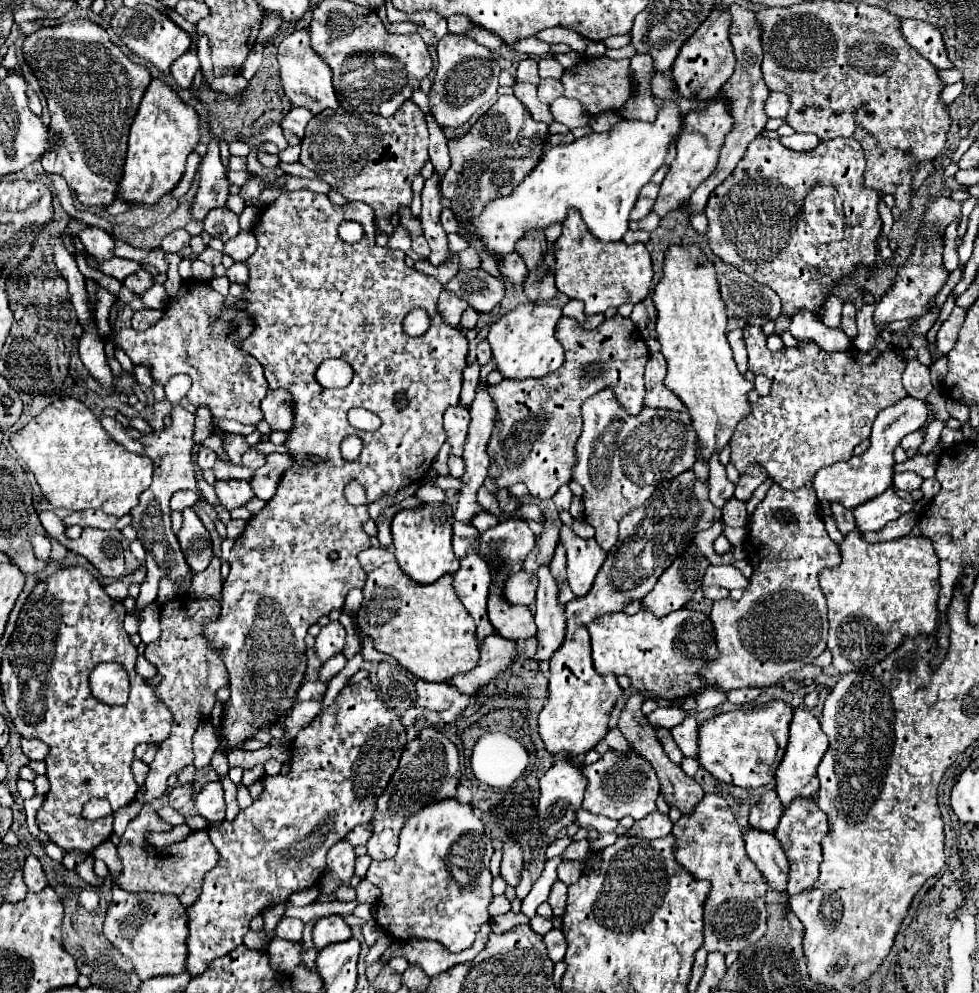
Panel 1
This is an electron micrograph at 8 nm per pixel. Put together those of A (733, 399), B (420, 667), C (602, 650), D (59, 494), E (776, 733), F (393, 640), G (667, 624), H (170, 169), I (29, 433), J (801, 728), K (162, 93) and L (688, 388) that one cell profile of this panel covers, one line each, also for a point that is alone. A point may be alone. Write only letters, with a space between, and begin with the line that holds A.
A L
B F
C G
D I
E
H K
J

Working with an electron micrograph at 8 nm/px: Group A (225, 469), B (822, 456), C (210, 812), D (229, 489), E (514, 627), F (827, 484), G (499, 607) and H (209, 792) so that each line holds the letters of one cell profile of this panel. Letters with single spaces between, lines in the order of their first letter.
A
B
C H
D
E G
F

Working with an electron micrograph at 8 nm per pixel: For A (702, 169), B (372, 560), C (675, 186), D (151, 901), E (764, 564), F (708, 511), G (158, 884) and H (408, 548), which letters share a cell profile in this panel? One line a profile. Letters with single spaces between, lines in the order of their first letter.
A C
B
D
E
F
G
H

